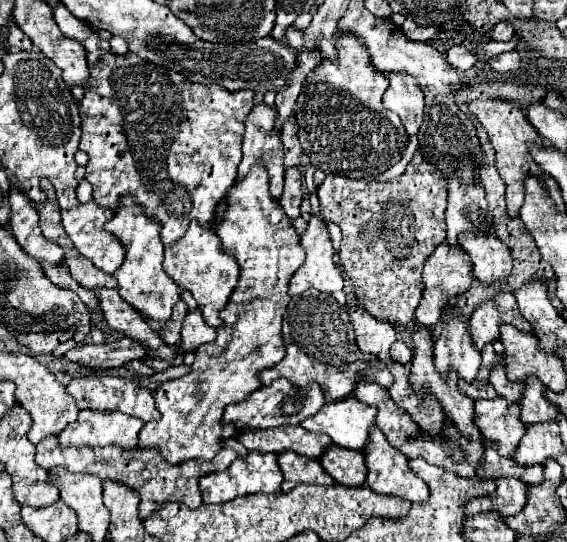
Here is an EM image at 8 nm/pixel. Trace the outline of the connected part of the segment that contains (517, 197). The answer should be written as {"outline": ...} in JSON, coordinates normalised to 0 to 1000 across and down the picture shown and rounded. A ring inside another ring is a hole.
{"outline":[[[848,175],[834,186],[827,186],[827,205],[845,220],[845,227],[855,234],[855,242],[862,249],[862,260],[873,275],[873,308],[894,341],[894,393],[901,400],[912,400],[915,382],[922,375],[922,334],[926,334],[926,327],[933,323],[933,315],[947,315],[947,312],[954,315],[954,308],[940,297],[940,290],[933,282],[933,264],[954,268],[954,253],[940,238],[940,231],[933,227],[933,220],[926,216],[926,208],[908,190],[901,190],[898,183]]]}

